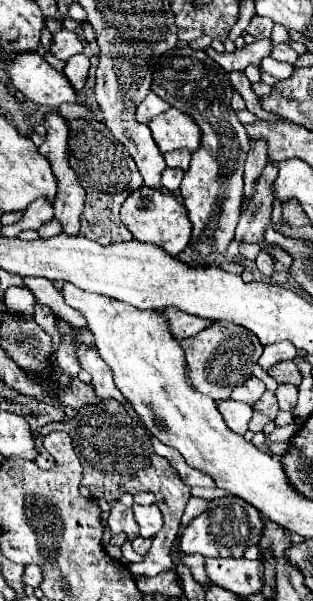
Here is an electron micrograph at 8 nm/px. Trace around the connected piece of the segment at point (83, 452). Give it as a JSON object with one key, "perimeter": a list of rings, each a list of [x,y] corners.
{"perimeter":[[[102,399],[96,405],[82,405],[80,409],[76,409],[74,417],[70,417],[68,421],[44,425],[35,437],[35,447],[38,451],[36,463],[42,470],[49,470],[54,466],[54,459],[43,447],[46,433],[52,433],[52,431],[66,431],[68,435],[72,435],[74,451],[82,463],[80,493],[84,497],[90,497],[90,499],[102,497],[104,501],[110,503],[118,499],[120,493],[140,493],[140,491],[154,493],[156,497],[154,505],[164,515],[164,527],[154,537],[150,551],[144,555],[144,561],[130,565],[132,575],[154,577],[174,567],[174,561],[170,559],[170,549],[174,539],[178,537],[178,519],[182,517],[182,507],[186,507],[186,499],[190,499],[190,487],[186,487],[178,479],[178,473],[166,463],[166,459],[154,453],[150,437],[146,435],[146,429],[134,423],[134,419],[128,415],[124,405],[114,399]]]}

